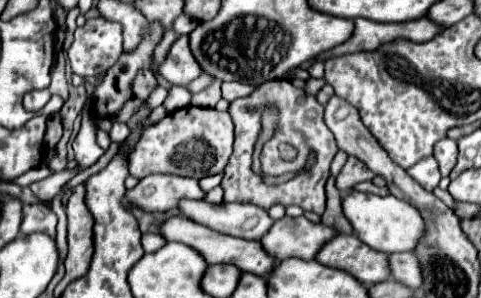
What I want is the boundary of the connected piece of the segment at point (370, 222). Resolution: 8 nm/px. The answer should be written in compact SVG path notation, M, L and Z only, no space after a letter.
M350 190L342 198L342 210L344 210L344 216L350 220L354 234L364 244L368 244L372 250L378 250L378 252L386 252L386 254L410 252L410 250L414 250L416 242L424 234L420 212L414 210L414 206L410 206L408 202L398 200L390 194L388 196L376 196L376 194Z

